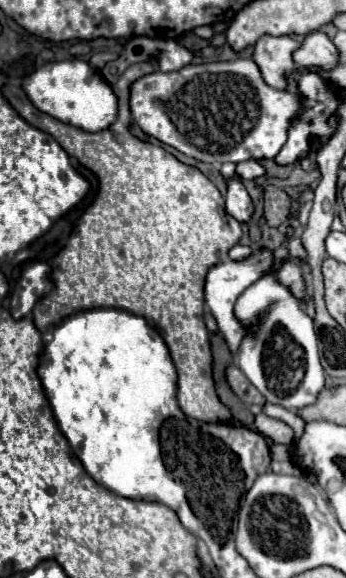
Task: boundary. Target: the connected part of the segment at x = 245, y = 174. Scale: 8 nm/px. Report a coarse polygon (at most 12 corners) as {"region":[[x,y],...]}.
{"region":[[254,160],[236,164],[236,176],[254,180],[264,168]]}

